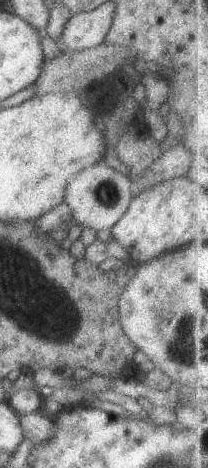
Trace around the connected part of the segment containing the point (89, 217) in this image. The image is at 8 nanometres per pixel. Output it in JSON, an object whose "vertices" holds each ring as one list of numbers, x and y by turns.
{"vertices":[[101,159,95,165,77,172,67,184,64,202,71,211,74,222,93,231,111,229,113,224,127,211,135,193,131,192,131,180,127,175,116,172]]}

